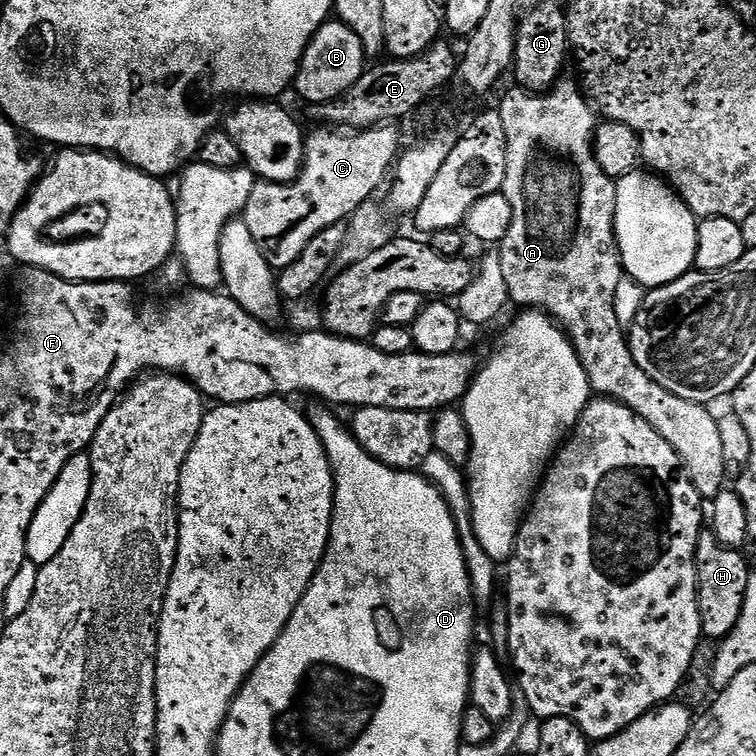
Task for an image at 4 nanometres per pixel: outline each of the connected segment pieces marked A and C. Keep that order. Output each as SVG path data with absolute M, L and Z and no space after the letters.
M561 78L554 87L541 93L512 86L498 105L508 143L502 191L512 207L510 230L506 230L506 238L498 245L508 298L513 305L521 304L521 309L548 313L567 332L586 370L593 393L600 398L622 402L646 418L646 422L650 422L650 426L654 426L654 430L674 446L700 497L711 502L726 488L722 438L718 435L718 419L712 416L713 409L678 398L678 394L670 394L670 390L658 386L658 382L654 382L654 378L634 362L625 325L620 324L618 314L614 314L614 294L618 282L626 275L616 241L616 180L608 177L596 160L593 140L598 116L581 85L572 80Z
M320 126L317 129L307 133L304 168L298 178L288 184L257 179L242 213L250 234L254 234L254 242L258 242L258 250L262 250L274 270L290 266L306 250L314 234L322 234L326 226L345 223L362 202L373 199L380 183L387 176L389 179L390 169L402 152L400 136L392 126L359 130Z

